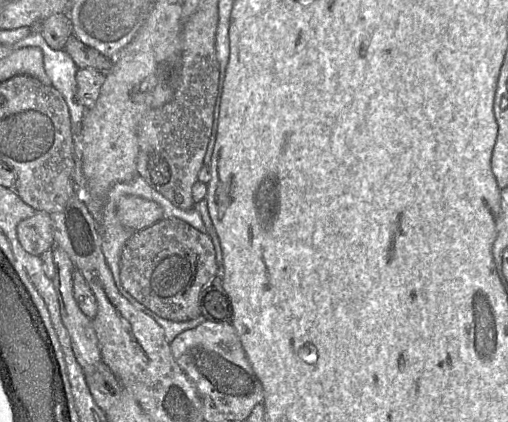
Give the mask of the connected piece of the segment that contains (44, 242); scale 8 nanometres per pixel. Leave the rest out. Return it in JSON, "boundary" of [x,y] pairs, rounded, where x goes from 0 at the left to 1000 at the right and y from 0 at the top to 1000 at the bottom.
{"boundary":[[[73,500],[65,512],[43,521],[35,533],[35,564],[45,588],[71,607],[104,592],[106,526],[98,505]]]}

